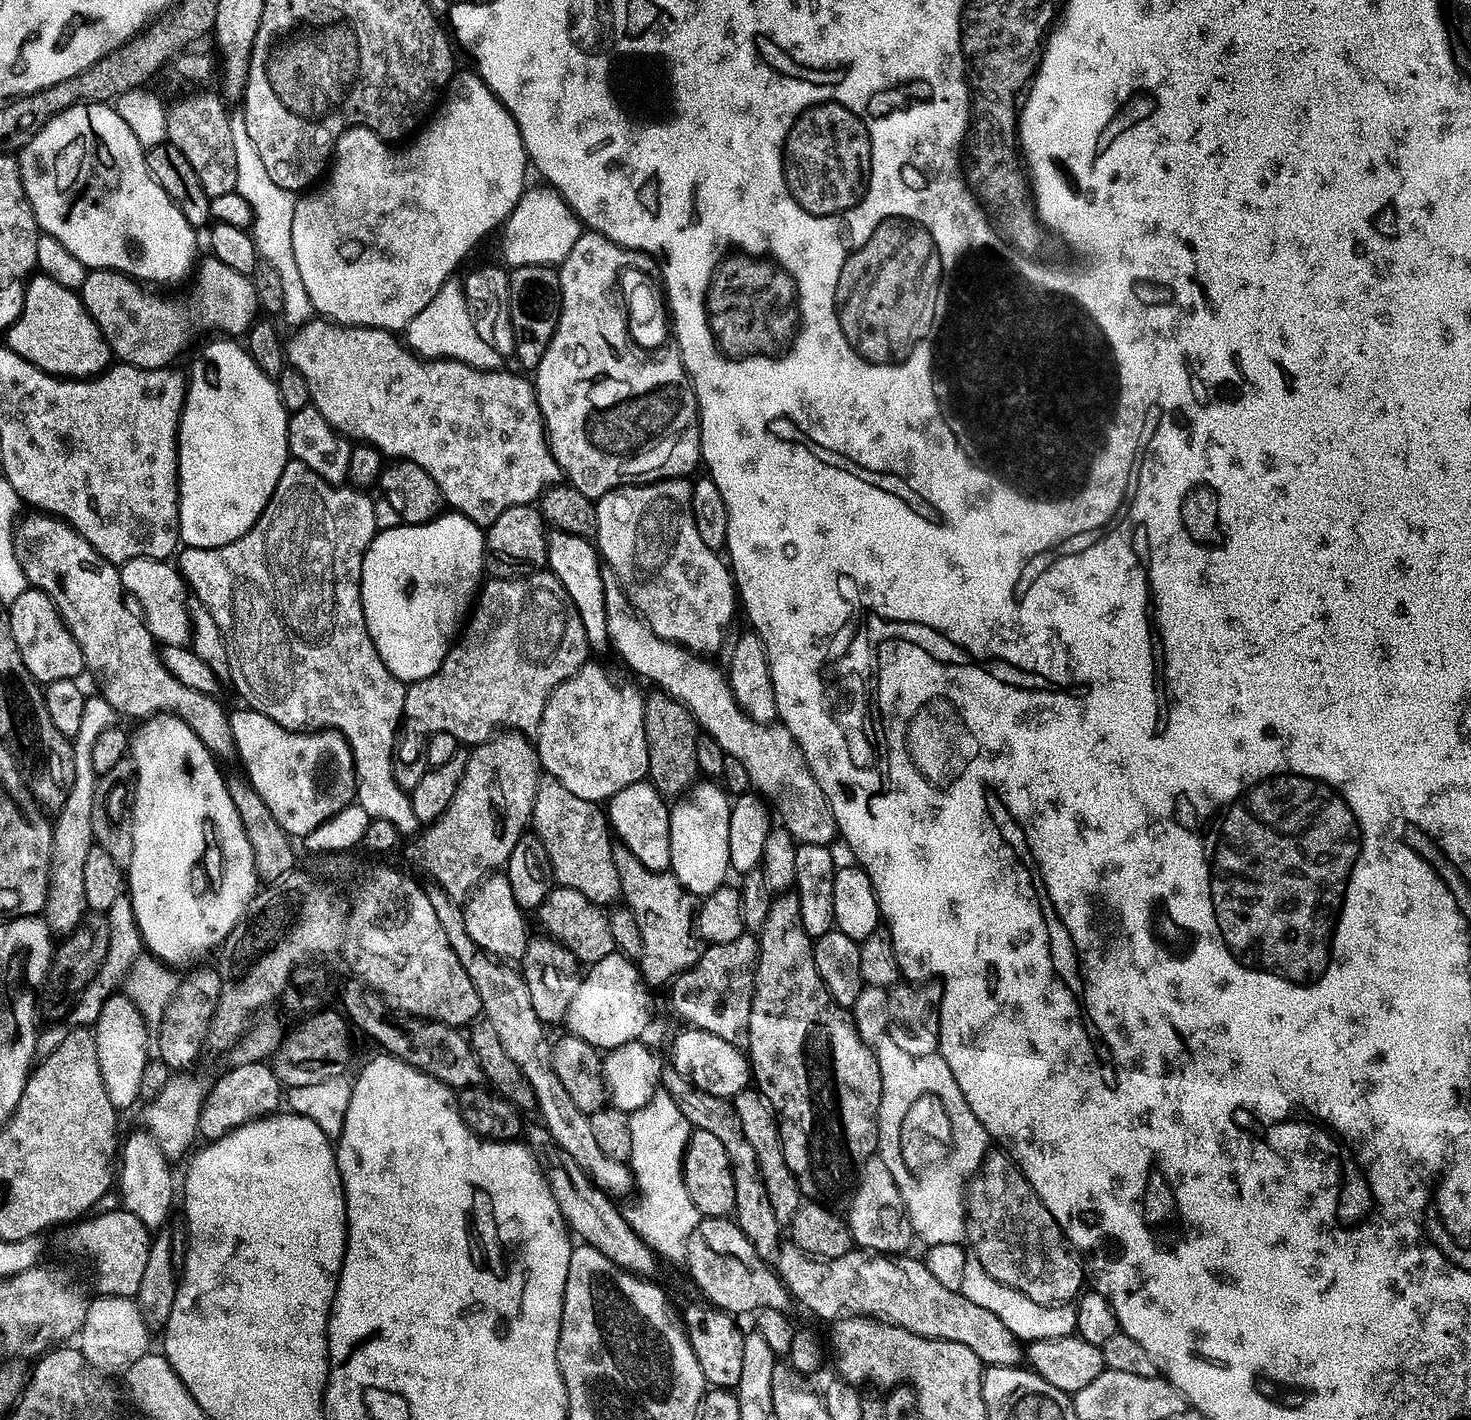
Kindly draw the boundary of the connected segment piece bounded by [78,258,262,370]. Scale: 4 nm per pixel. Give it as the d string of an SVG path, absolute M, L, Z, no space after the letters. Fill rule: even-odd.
M208 258L208 261L203 264L204 261L195 273L196 285L185 300L175 300L172 296L159 296L156 293L159 291L145 286L141 281L134 280L130 276L124 276L120 272L89 271L86 282L78 295L83 300L90 318L94 318L98 330L102 330L106 342L112 347L113 357L119 363L129 364L142 370L172 368L175 360L183 354L191 332L216 332L212 334L223 334L228 338L240 338L251 332L262 312L258 302L258 290L254 290L251 276L243 276L238 271L232 270L230 266L226 266L225 262L220 262L215 258Z

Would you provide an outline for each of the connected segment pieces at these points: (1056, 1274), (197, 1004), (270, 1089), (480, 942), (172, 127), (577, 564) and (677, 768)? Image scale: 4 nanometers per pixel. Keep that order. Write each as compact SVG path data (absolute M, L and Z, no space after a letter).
M1000 1150L994 1152L983 1157L980 1173L978 1168L966 1188L967 1243L972 1252L976 1251L973 1252L975 1259L986 1266L990 1278L1026 1294L1026 1298L1038 1302L1038 1306L1071 1305L1086 1288L1085 1261L1012 1157Z
M204 968L201 972L196 972L193 976L188 976L185 980L179 981L179 988L174 994L170 1008L165 1011L163 1022L161 1022L158 1035L160 1035L159 1059L163 1060L164 1065L170 1070L188 1070L192 1063L200 1056L200 1051L205 1051L208 1042L208 1032L212 1029L212 1020L216 1017L218 1002L222 994L222 978L219 971Z
M252 1063L250 1066L242 1066L231 1069L229 1076L224 1076L217 1082L216 1086L211 1087L210 1095L205 1099L202 1114L199 1115L199 1132L205 1141L211 1142L220 1140L228 1136L234 1129L248 1125L252 1121L264 1119L267 1116L275 1115L281 1108L280 1104L284 1102L284 1088L277 1078L275 1069L267 1063Z
M504 874L487 877L464 906L464 921L470 938L488 955L506 962L520 962L527 952L530 934L526 932L524 918L525 913L517 907L514 892Z
M200 90L197 96L188 96L168 111L168 139L186 158L198 178L202 181L202 190L212 201L235 192L238 186L238 150L234 150L232 116L227 103L219 95Z
M553 531L548 537L548 568L570 594L570 598L586 626L589 649L593 653L609 651L606 590L602 582L604 568L601 557L598 555L597 545L589 540L578 538L574 534Z
M661 690L647 693L644 702L645 736L648 739L651 784L665 798L680 798L697 783L701 775L698 764L698 738L702 731L695 715L683 700Z

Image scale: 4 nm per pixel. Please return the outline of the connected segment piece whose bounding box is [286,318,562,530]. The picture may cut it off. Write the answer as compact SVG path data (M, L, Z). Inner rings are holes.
M313 318L310 323L295 329L291 335L286 340L287 363L298 370L302 378L306 378L312 395L312 406L321 412L334 431L357 445L376 448L389 461L416 463L434 478L434 482L441 488L447 507L470 518L481 529L486 530L494 522L498 522L498 518L514 506L535 505L548 489L561 483L562 473L552 453L552 447L548 445L548 429L544 427L544 415L536 397L536 385L529 377L527 380L524 376L515 376L512 372L504 372L505 370L481 372L480 369L471 368L457 360L421 360L399 335L377 328L343 328L341 324L334 324L323 318Z

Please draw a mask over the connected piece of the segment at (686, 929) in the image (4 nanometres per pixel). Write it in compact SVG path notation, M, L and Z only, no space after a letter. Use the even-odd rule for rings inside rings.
M623 846L615 851L614 862L618 868L621 895L638 918L638 926L642 930L644 957L640 961L640 969L643 979L652 986L671 985L676 977L690 971L702 955L702 944L694 931L697 901L679 884L678 878L667 871L651 872Z

